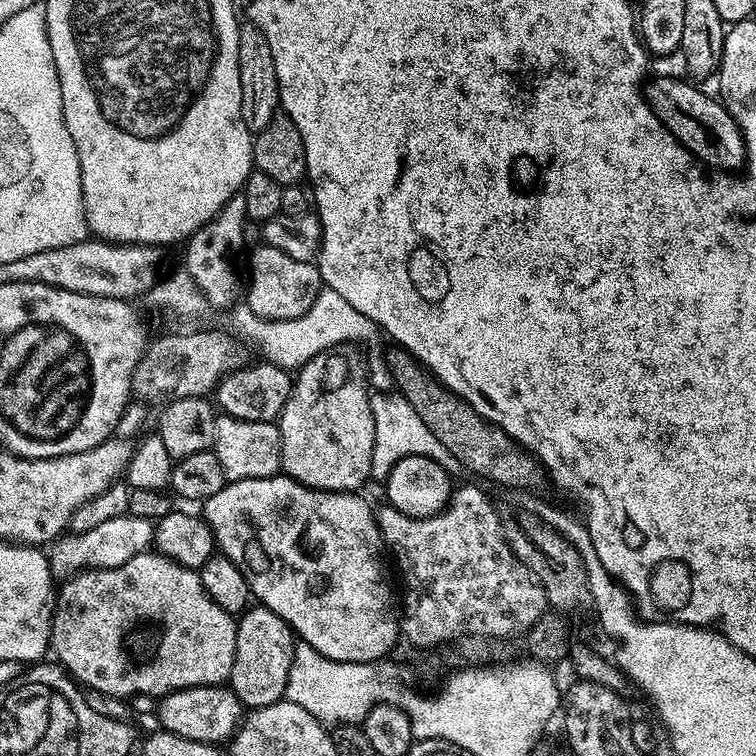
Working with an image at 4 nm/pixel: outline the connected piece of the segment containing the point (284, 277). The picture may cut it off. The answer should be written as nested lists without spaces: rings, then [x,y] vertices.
[[[256,246],[251,249],[252,269],[246,272],[246,296],[248,292],[247,311],[252,312],[261,320],[289,320],[298,318],[314,306],[314,298],[318,298],[322,281],[320,279],[320,269],[313,262],[298,262],[294,258],[289,258],[282,254],[282,250],[274,250],[267,246]]]

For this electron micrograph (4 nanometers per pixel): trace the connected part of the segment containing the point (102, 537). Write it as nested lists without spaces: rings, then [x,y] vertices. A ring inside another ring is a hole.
[[[119,516],[100,523],[87,534],[64,534],[51,545],[50,563],[53,577],[63,582],[77,572],[90,568],[113,568],[130,562],[138,554],[149,551],[154,544],[153,521],[137,516]]]

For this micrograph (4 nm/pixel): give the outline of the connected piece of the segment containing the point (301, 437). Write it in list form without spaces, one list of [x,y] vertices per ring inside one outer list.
[[[329,350],[310,358],[295,373],[289,398],[282,410],[278,423],[280,426],[280,467],[283,475],[291,480],[297,480],[307,488],[317,488],[323,492],[356,492],[369,483],[372,474],[372,459],[374,458],[374,414],[370,410],[370,387],[365,371],[365,361],[356,357],[352,350]]]

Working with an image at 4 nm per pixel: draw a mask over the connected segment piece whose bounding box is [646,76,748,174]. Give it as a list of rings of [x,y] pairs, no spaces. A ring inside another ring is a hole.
[[[660,76],[657,80],[649,79],[646,84],[646,99],[650,110],[654,110],[658,122],[662,122],[662,126],[674,134],[678,143],[709,169],[721,168],[728,172],[724,174],[736,174],[745,167],[748,159],[744,134],[721,101],[715,95],[712,96],[707,96],[702,89],[676,76]]]

